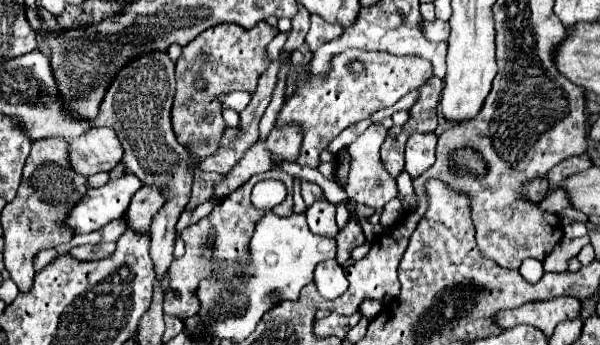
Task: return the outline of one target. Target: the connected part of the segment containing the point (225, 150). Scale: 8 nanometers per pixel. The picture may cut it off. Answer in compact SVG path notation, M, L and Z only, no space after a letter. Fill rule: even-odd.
M276 58L274 62L270 62L270 68L268 68L266 74L260 76L260 80L258 80L258 90L252 94L250 104L240 112L240 124L238 124L236 128L226 128L226 130L224 130L224 136L222 136L222 140L220 140L220 148L216 150L216 154L208 156L208 160L200 160L198 170L202 170L202 172L226 174L226 172L244 156L244 152L258 140L258 122L260 122L264 110L268 108L268 104L270 104L270 100L272 100L272 92L274 92L276 82L278 82L280 66L282 66L282 60L280 60L280 58Z

